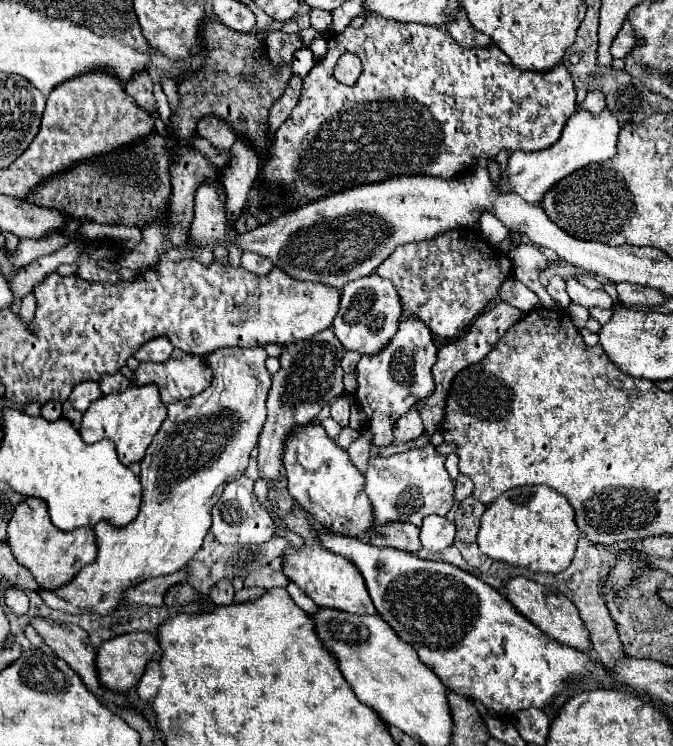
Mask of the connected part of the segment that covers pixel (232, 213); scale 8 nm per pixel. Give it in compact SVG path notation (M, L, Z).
M236 140L234 146L230 148L230 162L228 168L224 168L222 172L222 184L226 188L226 212L228 212L228 220L232 220L232 224L240 218L248 192L256 182L258 176L258 156L256 150L246 144L244 140Z

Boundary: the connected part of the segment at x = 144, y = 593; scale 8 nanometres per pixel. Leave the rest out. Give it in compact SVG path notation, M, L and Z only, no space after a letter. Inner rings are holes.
M186 570L174 572L170 576L162 576L162 578L152 578L152 580L144 580L142 584L136 584L132 588L126 588L124 592L124 604L126 606L134 606L134 604L148 604L148 606L162 606L162 598L164 592L186 580Z

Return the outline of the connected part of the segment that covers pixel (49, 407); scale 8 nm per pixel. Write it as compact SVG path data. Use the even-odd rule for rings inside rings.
M58 400L54 402L48 402L46 406L42 406L42 416L46 420L58 420L62 416L62 404Z

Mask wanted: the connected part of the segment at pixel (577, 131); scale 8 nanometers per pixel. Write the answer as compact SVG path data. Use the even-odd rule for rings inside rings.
M578 108L578 112L564 126L560 140L554 146L536 152L522 152L522 150L512 152L506 170L500 172L496 190L502 194L518 194L528 204L538 206L542 202L542 196L564 176L592 162L604 162L614 158L618 132L620 132L620 124L610 110L602 110L598 116L592 116Z

